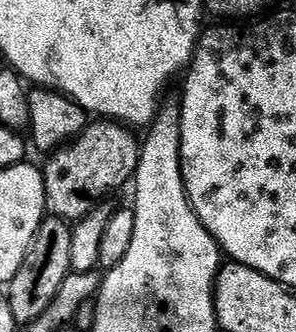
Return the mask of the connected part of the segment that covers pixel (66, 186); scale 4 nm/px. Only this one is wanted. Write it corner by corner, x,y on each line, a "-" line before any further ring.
93,120
70,142
52,151
41,170
46,211
72,224
90,214
109,190
119,189
124,182
126,185
133,177
139,153
139,138
133,134
112,120

